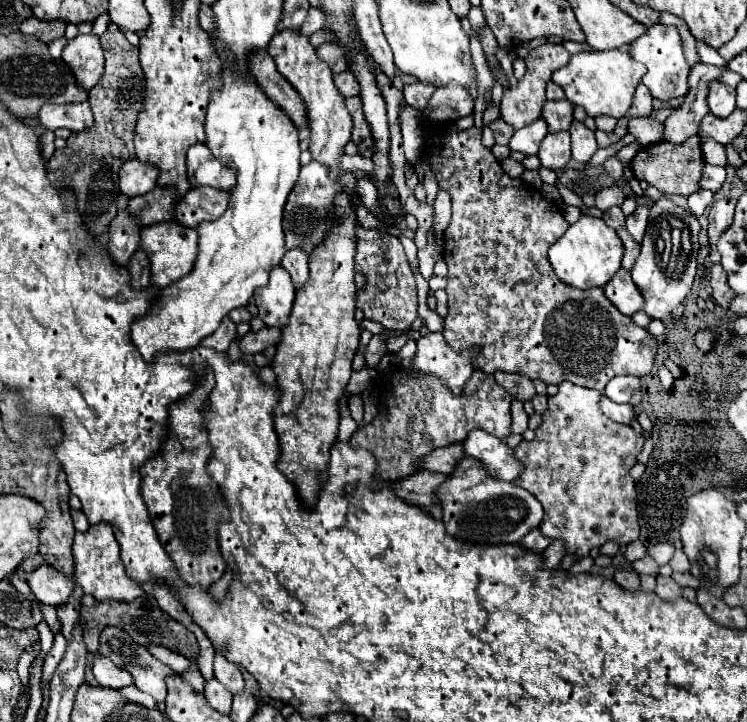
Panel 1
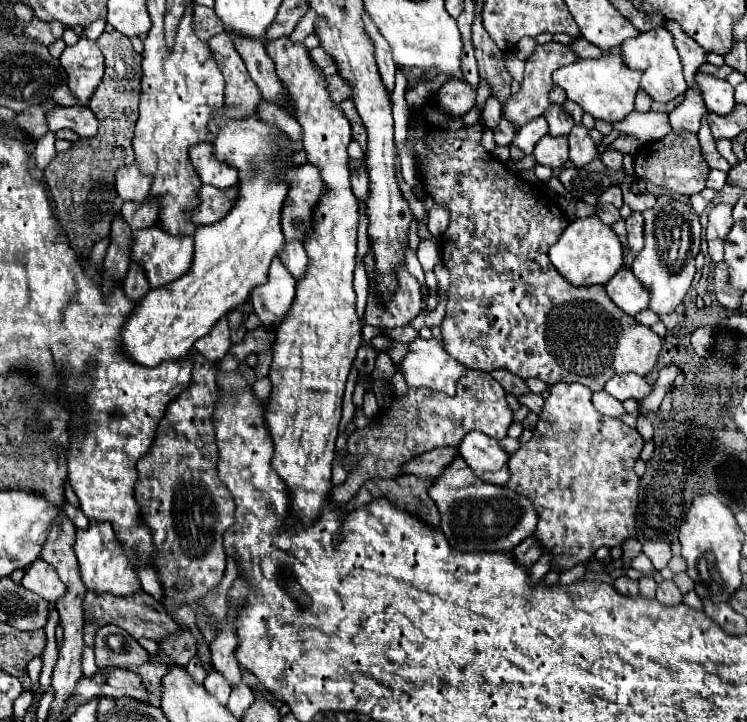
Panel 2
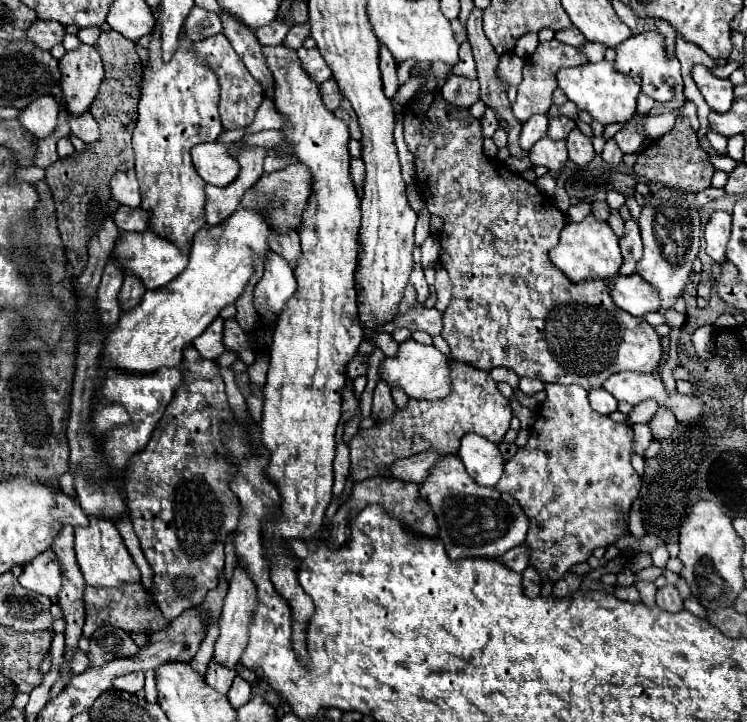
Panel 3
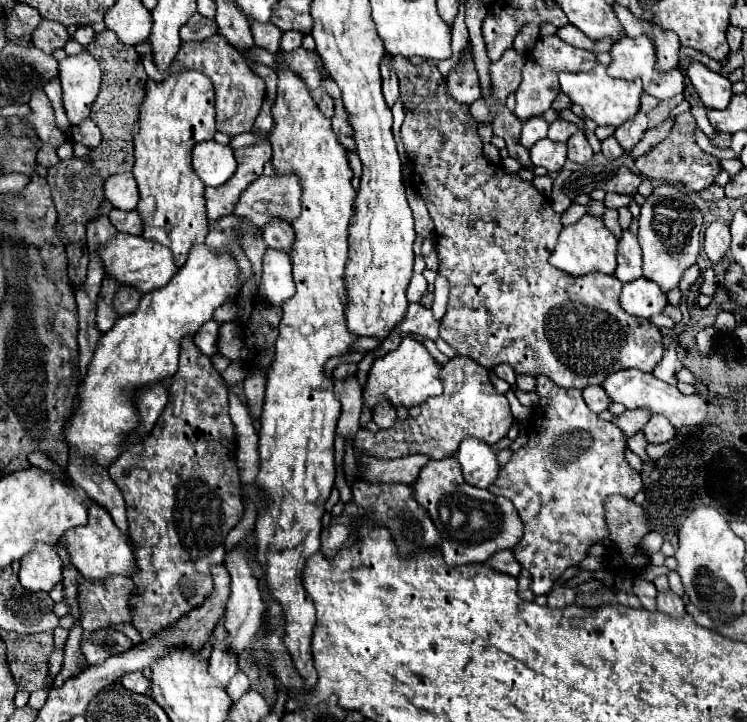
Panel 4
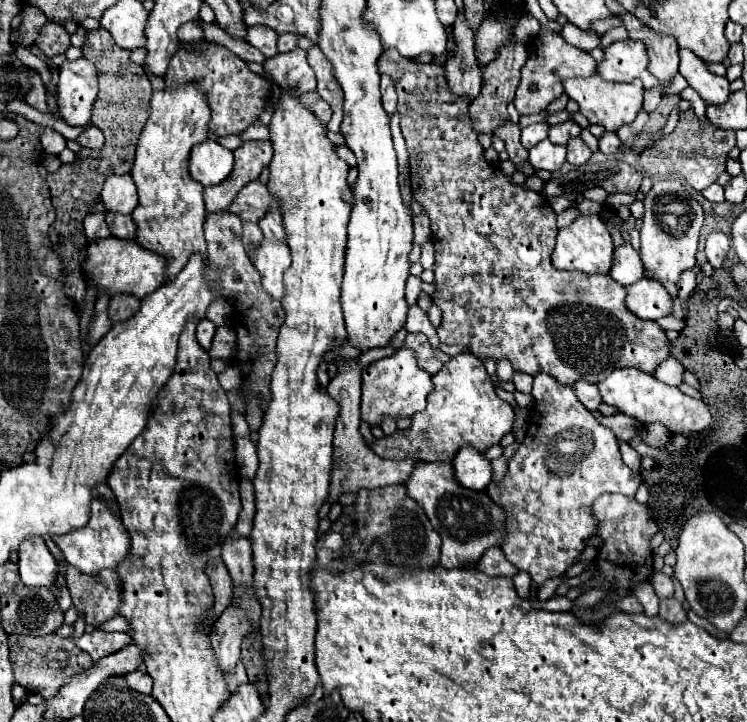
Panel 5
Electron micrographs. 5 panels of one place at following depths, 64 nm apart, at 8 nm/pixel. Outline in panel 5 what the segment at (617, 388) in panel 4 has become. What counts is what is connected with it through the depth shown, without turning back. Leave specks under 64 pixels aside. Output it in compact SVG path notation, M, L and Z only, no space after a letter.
M620 368L608 374L608 378L604 378L598 384L602 402L608 406L614 406L618 412L636 418L640 424L652 424L652 422L660 422L662 426L666 426L670 430L670 434L698 434L710 428L712 424L712 416L708 406L702 400L690 398L686 394L680 392L680 388L668 386L664 382L660 382L658 378L654 378L652 374L640 372L638 368Z

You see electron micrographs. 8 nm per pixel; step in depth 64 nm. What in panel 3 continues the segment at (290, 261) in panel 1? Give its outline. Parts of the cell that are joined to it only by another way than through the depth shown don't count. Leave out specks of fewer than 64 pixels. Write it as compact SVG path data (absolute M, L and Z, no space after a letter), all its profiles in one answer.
M274 230L272 236L268 236L268 246L276 254L286 258L292 266L300 258L300 240L298 240L298 232L296 230L290 230L288 234L280 234L280 232Z

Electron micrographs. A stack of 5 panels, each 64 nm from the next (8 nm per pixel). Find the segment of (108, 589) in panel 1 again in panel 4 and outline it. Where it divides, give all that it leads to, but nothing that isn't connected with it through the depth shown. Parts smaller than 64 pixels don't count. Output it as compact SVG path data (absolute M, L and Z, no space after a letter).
M92 502L90 510L90 520L86 526L78 526L78 528L70 528L68 532L64 532L64 536L60 538L66 548L68 548L68 556L72 566L86 578L90 580L98 580L98 578L106 578L110 574L122 574L122 576L132 576L136 572L134 568L134 552L128 544L128 536L114 524L112 516L108 514L106 508L102 508L100 504Z

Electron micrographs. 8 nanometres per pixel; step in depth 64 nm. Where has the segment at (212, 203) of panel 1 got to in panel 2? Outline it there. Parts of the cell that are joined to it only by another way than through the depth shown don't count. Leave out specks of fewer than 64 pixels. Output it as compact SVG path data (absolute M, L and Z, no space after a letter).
M238 184L232 188L214 188L214 186L202 186L200 188L200 206L192 212L194 224L214 224L216 220L222 220L238 198Z

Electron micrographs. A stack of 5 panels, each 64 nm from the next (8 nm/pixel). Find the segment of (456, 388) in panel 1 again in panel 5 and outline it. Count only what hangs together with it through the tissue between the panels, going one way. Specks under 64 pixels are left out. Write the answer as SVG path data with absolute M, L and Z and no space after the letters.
M402 346L394 356L372 362L362 370L362 420L370 426L380 426L384 418L412 418L426 408L426 394L432 392L430 374L418 368L414 352Z

